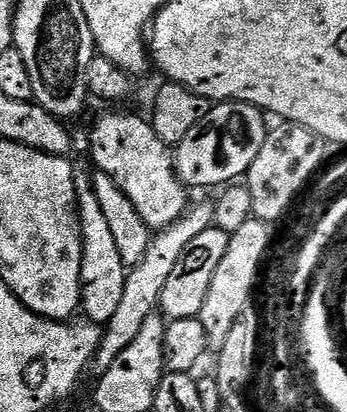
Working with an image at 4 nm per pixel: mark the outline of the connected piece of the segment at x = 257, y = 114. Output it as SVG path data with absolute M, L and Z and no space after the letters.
M220 101L212 104L208 108L205 119L197 123L197 127L192 127L189 135L181 139L179 145L174 146L173 156L175 159L175 174L179 182L187 186L188 190L211 189L214 185L226 187L232 183L243 179L243 176L254 167L263 156L263 148L269 136L268 118L262 109L256 105L250 105L244 101Z

